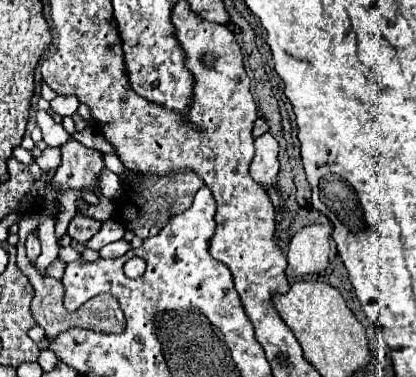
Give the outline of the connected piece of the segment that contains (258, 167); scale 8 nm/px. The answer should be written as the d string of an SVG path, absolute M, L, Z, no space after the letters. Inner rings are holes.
M267 131L255 139L257 153L251 163L251 177L261 183L261 185L271 185L275 183L277 171L279 171L279 143L275 137Z

